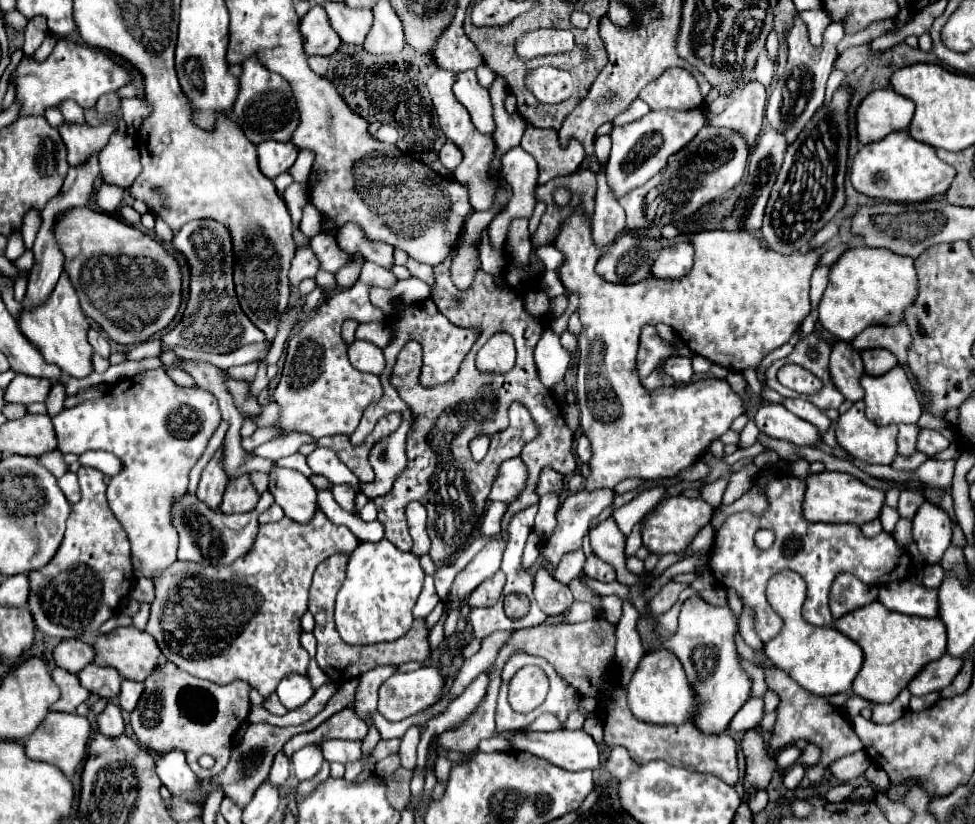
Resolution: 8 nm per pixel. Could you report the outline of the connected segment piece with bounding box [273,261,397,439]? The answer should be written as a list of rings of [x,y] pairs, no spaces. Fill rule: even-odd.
[[[367,261],[363,265],[359,281],[351,289],[339,291],[321,303],[317,307],[317,313],[289,337],[287,357],[283,365],[283,373],[289,375],[283,375],[273,389],[273,401],[281,407],[279,419],[275,423],[281,429],[281,435],[289,435],[293,431],[307,433],[313,439],[337,433],[351,435],[357,429],[365,407],[381,399],[383,391],[379,377],[361,373],[349,363],[347,343],[341,337],[341,325],[345,319],[357,319],[361,323],[383,321],[383,311],[369,303],[369,289],[371,285],[385,285],[385,289],[389,289],[395,283],[397,277],[389,269]]]

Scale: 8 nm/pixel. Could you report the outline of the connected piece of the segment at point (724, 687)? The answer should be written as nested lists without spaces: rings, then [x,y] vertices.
[[[695,595],[681,605],[677,633],[671,639],[663,641],[665,647],[679,657],[693,689],[697,691],[697,695],[701,695],[703,703],[695,717],[695,725],[707,733],[725,731],[733,715],[745,705],[751,695],[751,677],[739,663],[735,635],[737,621],[731,607],[711,605]]]

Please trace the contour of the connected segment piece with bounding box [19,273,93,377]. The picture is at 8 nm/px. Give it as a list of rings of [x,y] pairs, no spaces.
[[[61,273],[51,297],[43,305],[21,309],[19,329],[43,353],[45,361],[59,365],[63,373],[71,377],[87,377],[93,371],[93,365],[91,365],[93,349],[89,347],[89,341],[87,341],[89,319],[79,307],[79,299],[77,299],[75,287],[69,283],[69,275]]]

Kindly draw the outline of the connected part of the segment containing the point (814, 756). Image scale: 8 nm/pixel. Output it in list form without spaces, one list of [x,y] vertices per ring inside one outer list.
[[[808,744],[804,749],[801,757],[793,764],[814,765],[821,758],[821,750],[814,744]]]

